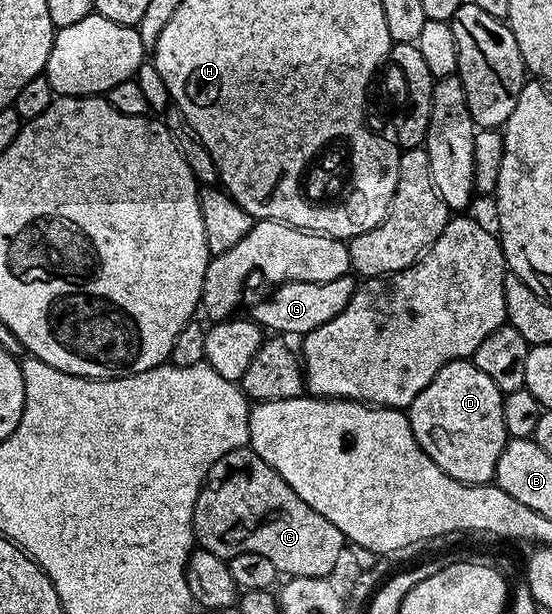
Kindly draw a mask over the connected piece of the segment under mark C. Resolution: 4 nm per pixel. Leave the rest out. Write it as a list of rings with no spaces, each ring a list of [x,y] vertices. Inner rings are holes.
[[[246,445],[219,457],[215,465],[205,478],[205,484],[201,487],[199,497],[195,501],[193,510],[193,538],[196,546],[202,551],[215,553],[215,557],[229,560],[239,553],[259,553],[268,557],[278,573],[285,577],[311,577],[312,579],[323,579],[332,576],[337,562],[341,559],[341,550],[347,547],[347,540],[323,513],[315,513],[263,457],[254,453],[253,448]]]

